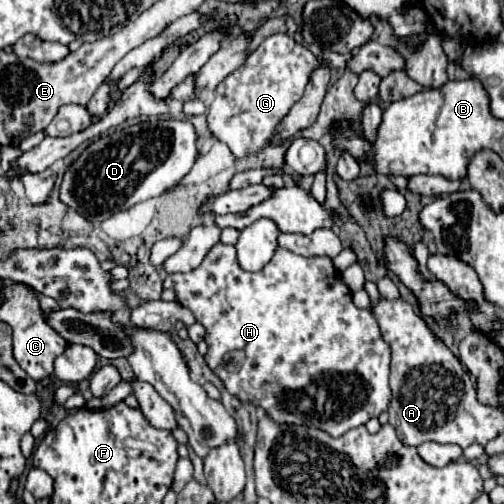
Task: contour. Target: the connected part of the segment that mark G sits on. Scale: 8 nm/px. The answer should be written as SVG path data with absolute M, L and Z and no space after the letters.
M276 33L270 35L260 43L260 47L244 61L242 67L238 67L234 73L230 73L214 91L214 101L208 109L208 127L214 133L214 137L230 147L234 157L244 157L250 153L260 151L274 133L274 127L278 121L290 111L290 107L302 97L306 89L306 81L310 81L310 73L318 69L318 59L302 45L298 45L290 35Z

